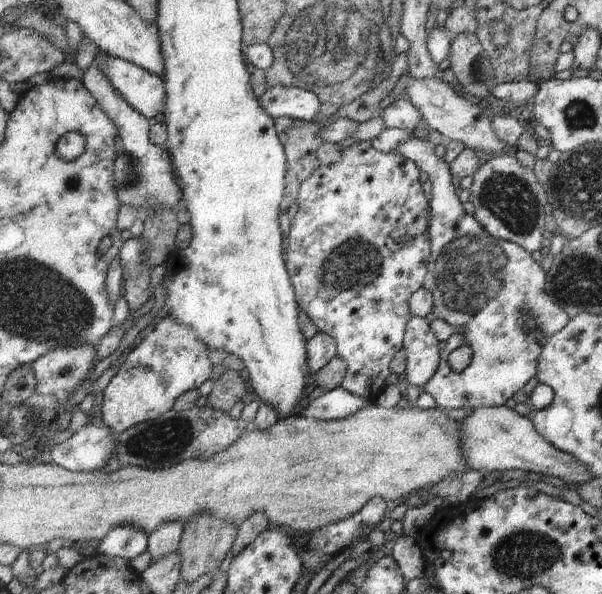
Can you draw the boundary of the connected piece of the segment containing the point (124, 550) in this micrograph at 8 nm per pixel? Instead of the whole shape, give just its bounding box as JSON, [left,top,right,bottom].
[98,526,150,561]

